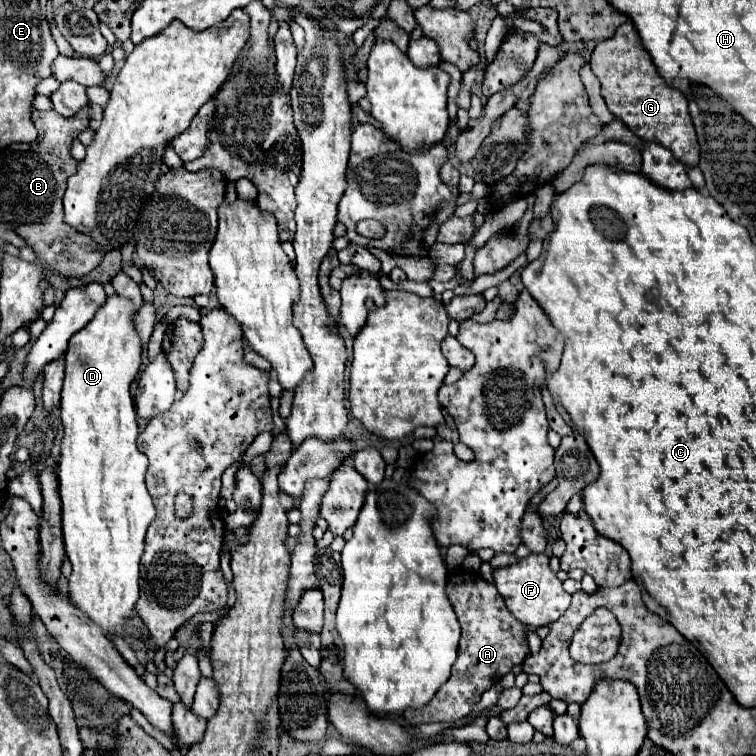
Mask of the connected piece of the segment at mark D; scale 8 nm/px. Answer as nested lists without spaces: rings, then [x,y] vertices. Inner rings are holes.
[[[119,295],[107,297],[107,303],[101,307],[101,311],[95,315],[93,321],[89,321],[81,331],[77,331],[71,341],[69,341],[69,349],[65,353],[65,383],[63,383],[63,393],[61,393],[61,423],[63,423],[63,439],[61,439],[61,457],[59,457],[59,493],[61,493],[61,501],[63,501],[63,541],[65,541],[65,551],[67,557],[73,565],[71,577],[67,581],[67,595],[69,601],[81,609],[95,625],[101,627],[101,631],[105,635],[117,633],[119,627],[125,627],[129,623],[131,611],[135,609],[135,603],[139,599],[139,561],[143,555],[143,541],[145,541],[145,531],[149,527],[149,523],[155,517],[155,507],[151,503],[151,495],[145,489],[145,471],[147,471],[147,457],[135,447],[135,439],[137,439],[137,415],[135,415],[135,407],[133,407],[133,399],[129,393],[129,385],[135,379],[139,365],[141,365],[141,341],[139,335],[133,327],[133,305],[125,299],[121,299]]]

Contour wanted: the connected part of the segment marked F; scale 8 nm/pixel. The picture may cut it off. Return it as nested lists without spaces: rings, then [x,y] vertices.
[[[529,553],[525,559],[519,559],[513,565],[499,567],[493,571],[495,587],[505,599],[507,609],[527,627],[537,629],[557,621],[571,605],[571,595],[563,589],[557,575],[549,569],[549,557],[545,553]]]

